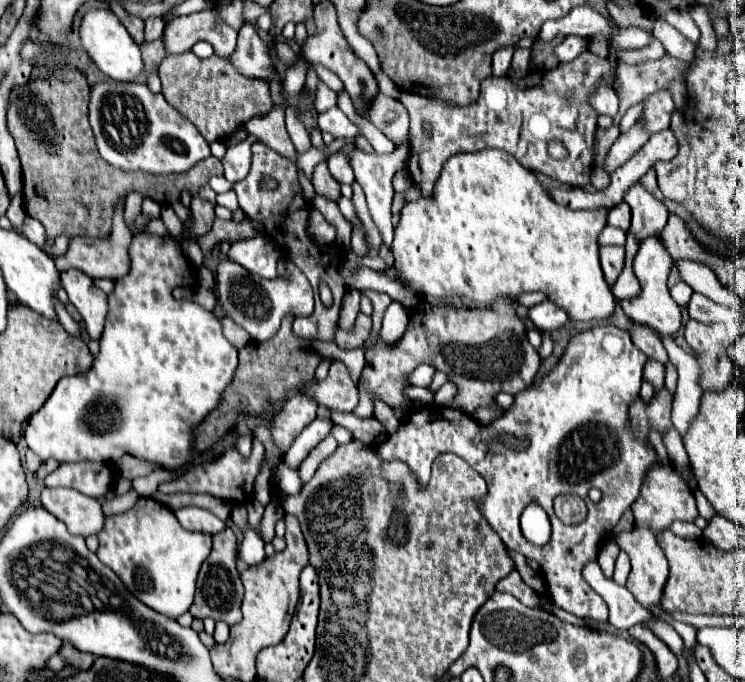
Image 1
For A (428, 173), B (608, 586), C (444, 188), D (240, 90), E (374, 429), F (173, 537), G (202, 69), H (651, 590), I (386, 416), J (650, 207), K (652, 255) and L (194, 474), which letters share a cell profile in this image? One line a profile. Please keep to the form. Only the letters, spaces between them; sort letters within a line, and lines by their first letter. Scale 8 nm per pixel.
A
B
C
D G
E
F
H
I
J
K
L

